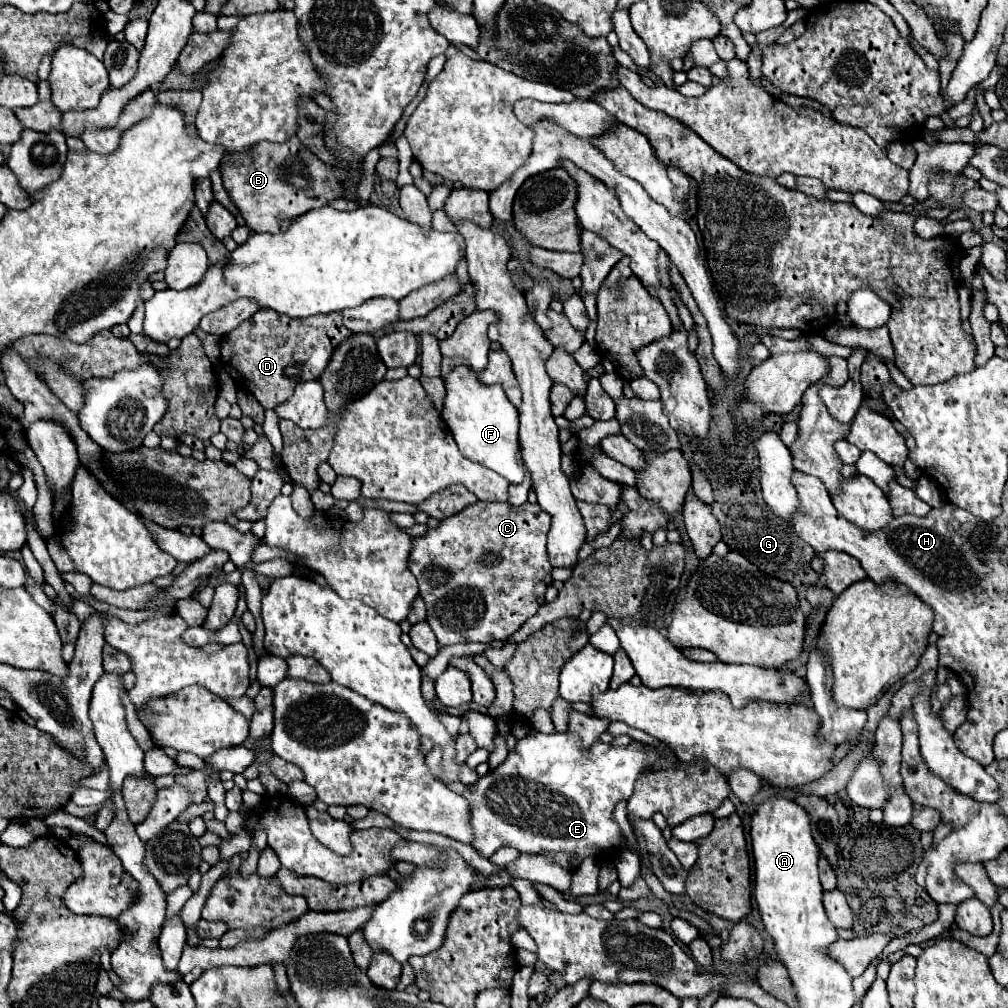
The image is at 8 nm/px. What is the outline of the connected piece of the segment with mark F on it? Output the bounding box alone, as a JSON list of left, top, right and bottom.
[442,365,530,483]

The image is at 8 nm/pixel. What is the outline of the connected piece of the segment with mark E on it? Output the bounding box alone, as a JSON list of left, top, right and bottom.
[464,731,660,863]

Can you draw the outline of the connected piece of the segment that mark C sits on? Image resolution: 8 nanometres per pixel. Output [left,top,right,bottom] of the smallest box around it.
[410,501,552,645]

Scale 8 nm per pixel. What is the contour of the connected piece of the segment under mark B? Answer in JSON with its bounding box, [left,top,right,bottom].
[222,135,346,233]

